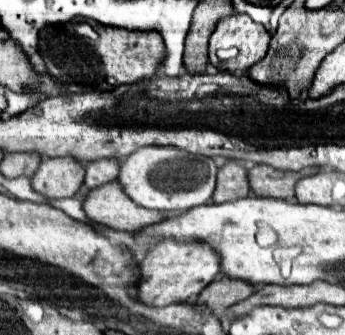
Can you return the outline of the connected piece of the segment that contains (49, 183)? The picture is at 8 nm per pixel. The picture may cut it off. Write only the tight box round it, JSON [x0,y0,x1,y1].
[32,156,84,198]

